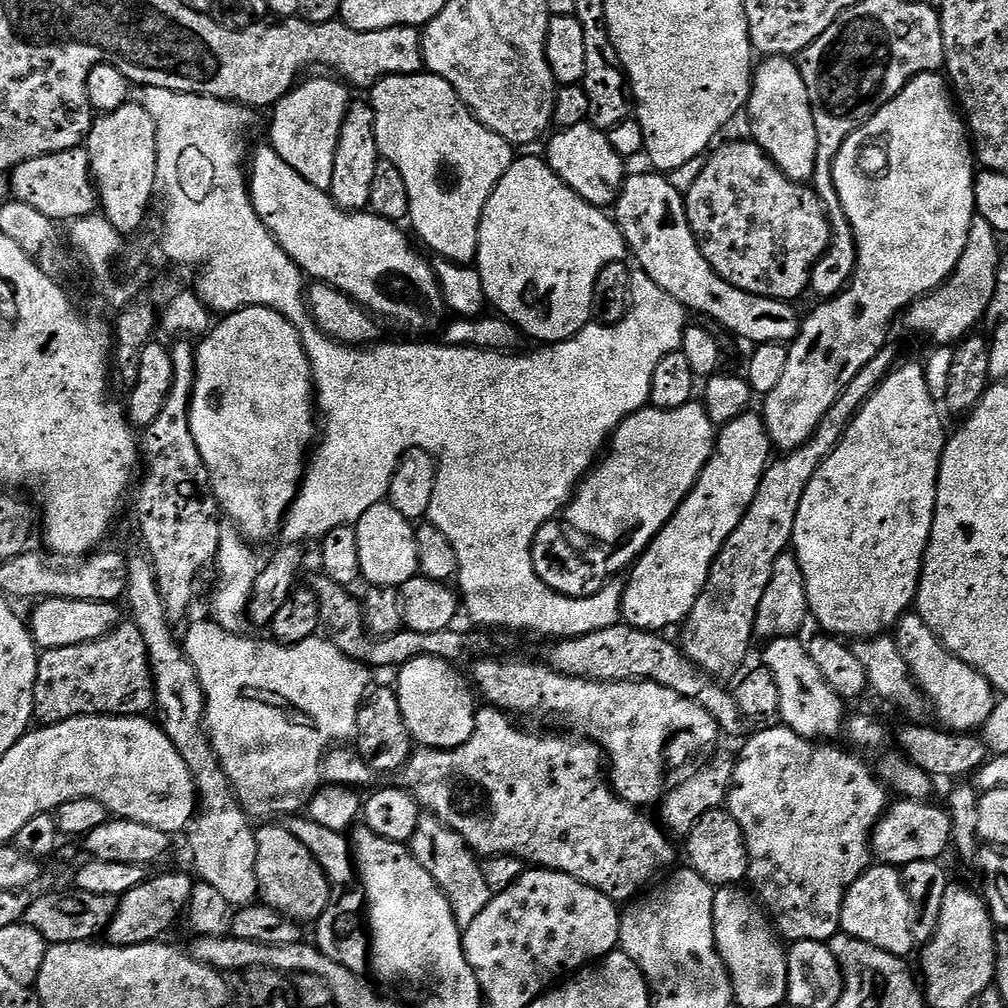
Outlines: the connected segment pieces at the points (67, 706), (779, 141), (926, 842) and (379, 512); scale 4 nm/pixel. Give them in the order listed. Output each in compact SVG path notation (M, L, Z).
M117 623L111 634L94 642L39 653L32 711L41 725L79 716L142 716L153 711L154 685L146 642L138 626L127 623Z
M770 56L763 61L764 65L755 69L752 78L752 92L748 95L746 116L752 119L751 139L775 162L788 180L808 182L817 175L816 159L818 158L818 130L814 126L814 110L806 82L802 82L800 65L795 59L787 56Z
M897 799L880 817L872 830L870 852L881 865L903 866L923 860L939 861L940 855L952 844L952 817L933 802Z
M381 502L370 506L354 527L358 534L360 574L365 581L368 579L370 583L377 584L380 590L396 590L419 573L416 528L413 521L402 518L392 504Z

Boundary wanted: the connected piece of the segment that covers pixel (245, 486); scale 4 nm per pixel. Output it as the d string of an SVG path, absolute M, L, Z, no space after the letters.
M240 308L237 312L227 313L221 320L224 321L221 324L219 321L209 331L208 335L195 345L196 381L192 387L192 405L188 408L188 421L190 422L190 430L194 434L194 442L198 442L198 454L202 454L202 462L208 472L208 480L212 484L212 493L216 495L223 515L239 529L240 535L246 541L259 546L258 544L262 543L263 540L268 540L275 532L277 535L281 531L284 518L287 516L289 508L296 501L296 497L302 487L302 481L306 476L306 457L309 455L310 449L318 436L318 424L316 428L318 408L314 403L312 367L308 361L300 331L286 317L278 314L272 308Z

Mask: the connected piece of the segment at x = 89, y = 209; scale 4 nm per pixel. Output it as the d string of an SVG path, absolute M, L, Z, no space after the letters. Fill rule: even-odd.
M84 146L29 160L14 168L9 179L13 199L26 202L57 222L71 222L93 215L99 207L99 192L92 176L92 159Z

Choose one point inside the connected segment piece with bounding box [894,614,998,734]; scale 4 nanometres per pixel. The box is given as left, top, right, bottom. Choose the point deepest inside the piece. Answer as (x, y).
(963, 699)

